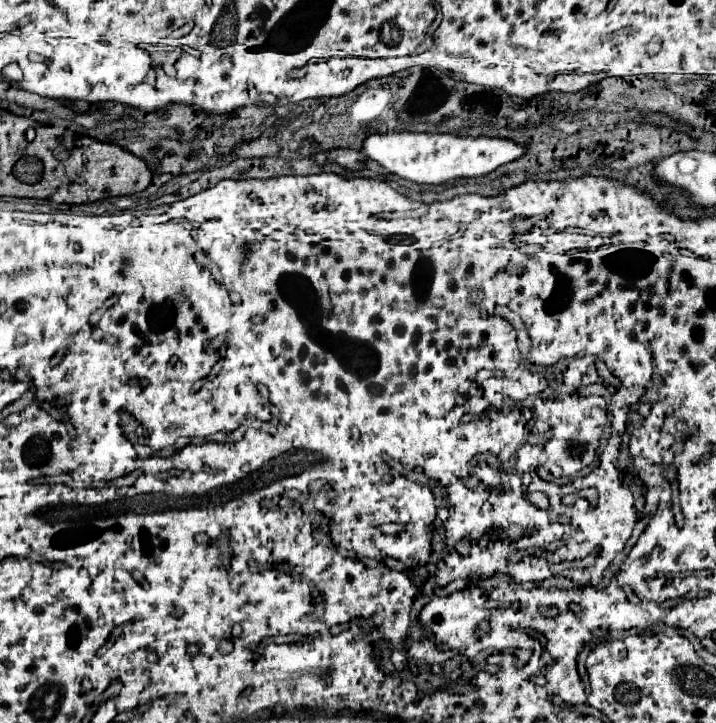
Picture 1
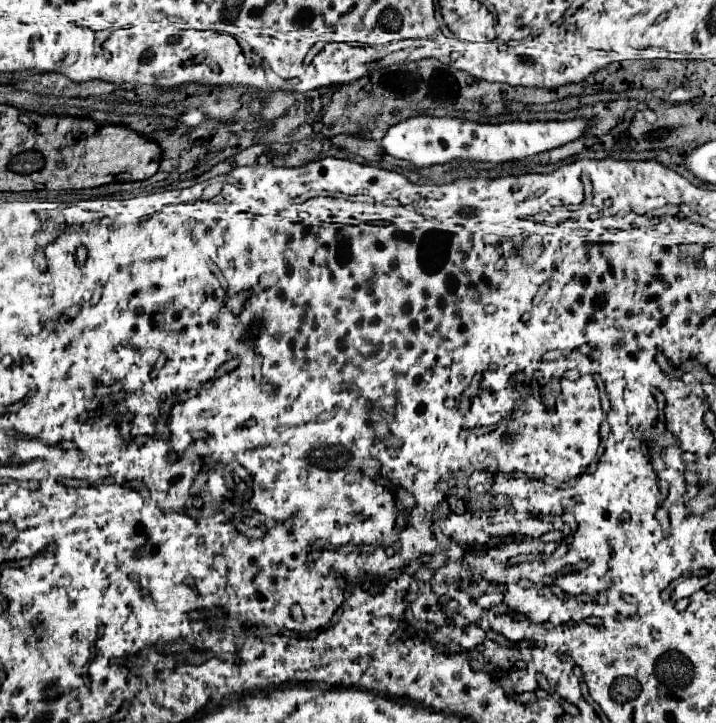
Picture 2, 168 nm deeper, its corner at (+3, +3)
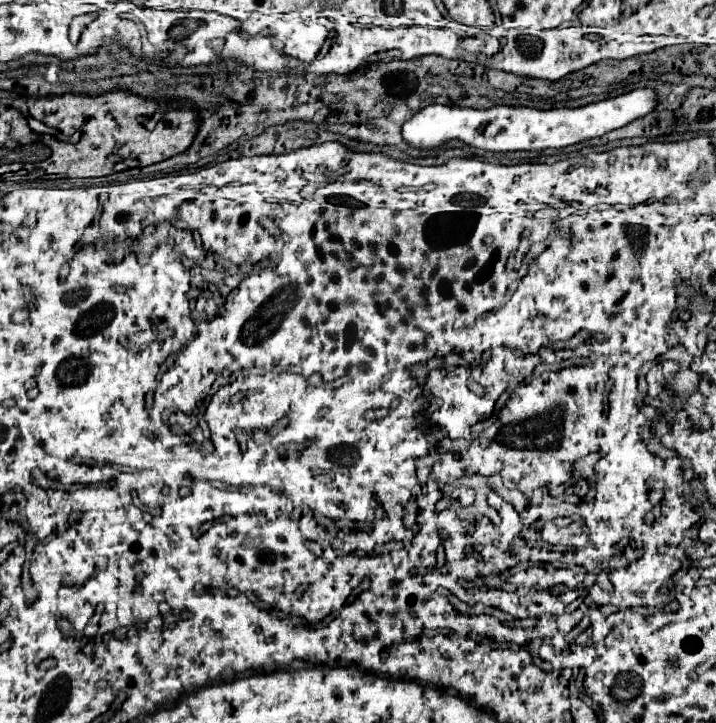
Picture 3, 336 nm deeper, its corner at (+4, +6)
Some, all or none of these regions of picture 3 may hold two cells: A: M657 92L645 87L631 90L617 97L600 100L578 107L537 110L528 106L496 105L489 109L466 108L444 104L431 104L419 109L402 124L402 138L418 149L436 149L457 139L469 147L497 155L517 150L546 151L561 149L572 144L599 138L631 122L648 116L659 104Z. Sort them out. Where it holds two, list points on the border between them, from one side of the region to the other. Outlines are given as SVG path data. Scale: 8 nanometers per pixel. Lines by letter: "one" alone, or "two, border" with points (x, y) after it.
A: one

